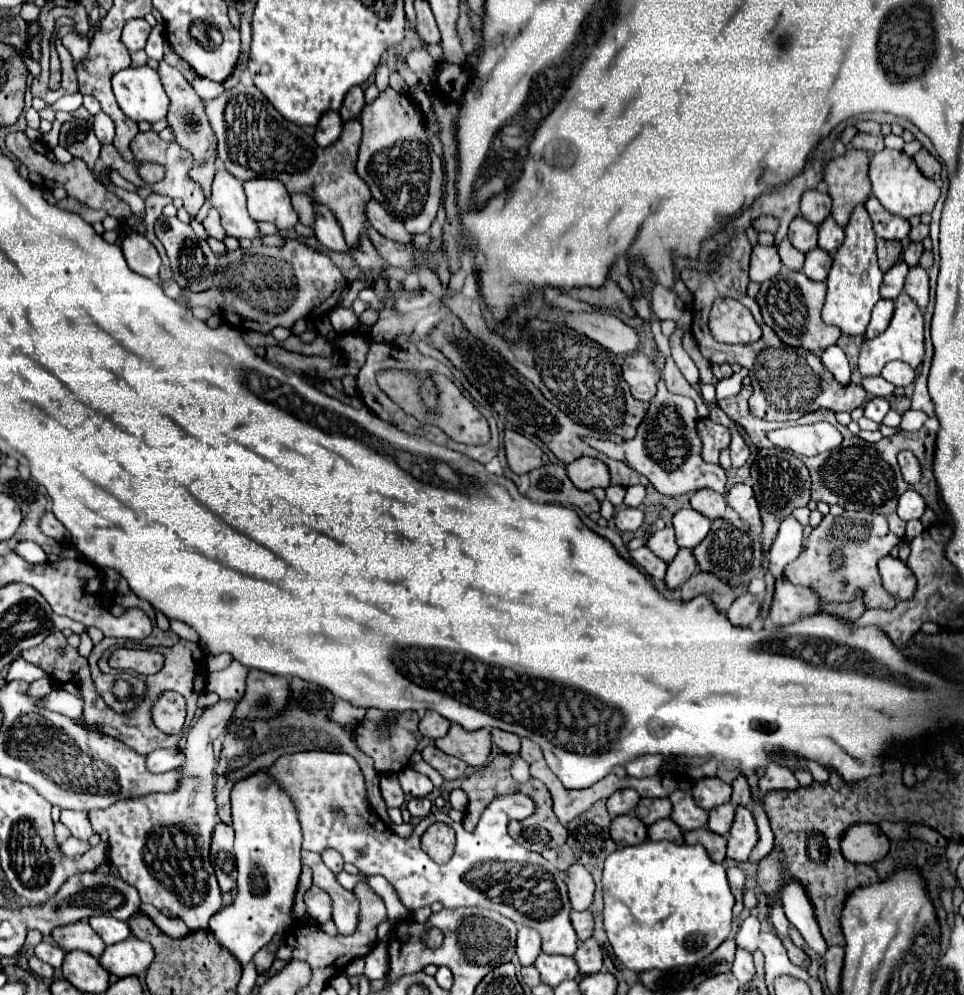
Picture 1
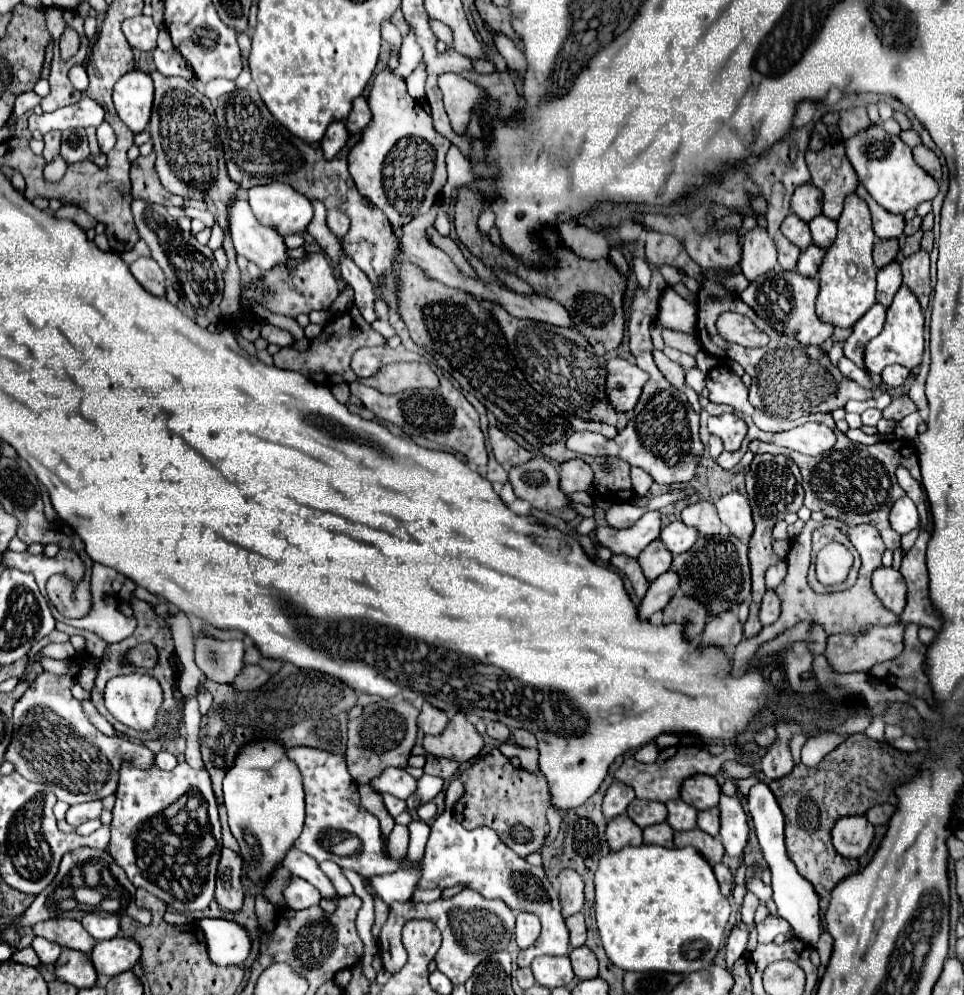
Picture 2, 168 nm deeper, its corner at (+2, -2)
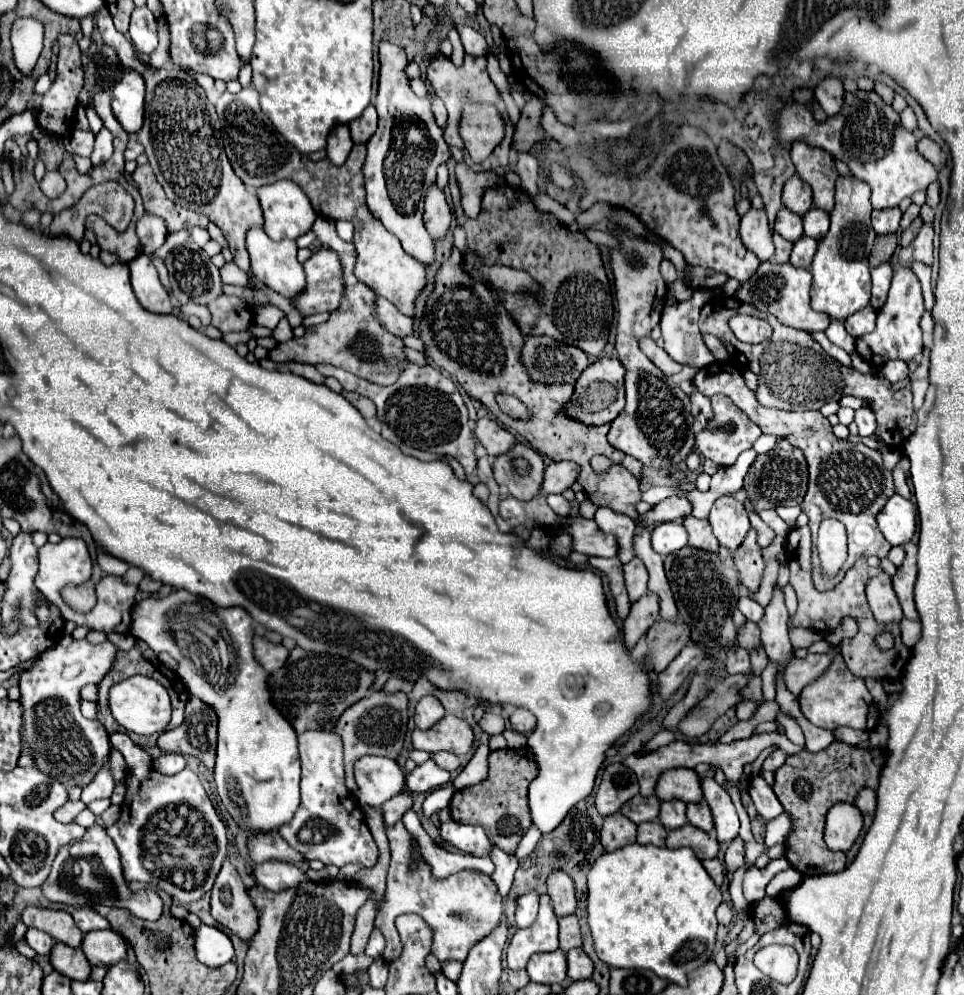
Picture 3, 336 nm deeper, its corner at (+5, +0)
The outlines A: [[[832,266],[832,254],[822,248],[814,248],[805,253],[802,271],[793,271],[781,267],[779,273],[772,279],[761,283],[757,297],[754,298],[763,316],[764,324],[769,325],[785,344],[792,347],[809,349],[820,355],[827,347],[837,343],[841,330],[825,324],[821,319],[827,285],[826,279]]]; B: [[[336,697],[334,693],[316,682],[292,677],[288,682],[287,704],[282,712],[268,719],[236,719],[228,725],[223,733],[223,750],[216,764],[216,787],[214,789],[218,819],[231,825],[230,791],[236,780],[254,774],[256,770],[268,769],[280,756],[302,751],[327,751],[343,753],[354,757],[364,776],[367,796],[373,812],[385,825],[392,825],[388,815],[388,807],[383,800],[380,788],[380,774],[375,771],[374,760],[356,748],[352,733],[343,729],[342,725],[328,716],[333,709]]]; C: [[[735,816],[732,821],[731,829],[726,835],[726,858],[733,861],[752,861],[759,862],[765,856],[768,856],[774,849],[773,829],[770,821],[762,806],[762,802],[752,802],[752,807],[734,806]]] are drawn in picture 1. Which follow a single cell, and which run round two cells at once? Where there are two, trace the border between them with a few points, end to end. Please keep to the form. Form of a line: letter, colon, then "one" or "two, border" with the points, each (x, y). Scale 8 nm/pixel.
A: two, border (801, 271), (810, 279), (825, 281)
B: one
C: two, border (751, 808), (758, 839), (750, 851), (748, 859)

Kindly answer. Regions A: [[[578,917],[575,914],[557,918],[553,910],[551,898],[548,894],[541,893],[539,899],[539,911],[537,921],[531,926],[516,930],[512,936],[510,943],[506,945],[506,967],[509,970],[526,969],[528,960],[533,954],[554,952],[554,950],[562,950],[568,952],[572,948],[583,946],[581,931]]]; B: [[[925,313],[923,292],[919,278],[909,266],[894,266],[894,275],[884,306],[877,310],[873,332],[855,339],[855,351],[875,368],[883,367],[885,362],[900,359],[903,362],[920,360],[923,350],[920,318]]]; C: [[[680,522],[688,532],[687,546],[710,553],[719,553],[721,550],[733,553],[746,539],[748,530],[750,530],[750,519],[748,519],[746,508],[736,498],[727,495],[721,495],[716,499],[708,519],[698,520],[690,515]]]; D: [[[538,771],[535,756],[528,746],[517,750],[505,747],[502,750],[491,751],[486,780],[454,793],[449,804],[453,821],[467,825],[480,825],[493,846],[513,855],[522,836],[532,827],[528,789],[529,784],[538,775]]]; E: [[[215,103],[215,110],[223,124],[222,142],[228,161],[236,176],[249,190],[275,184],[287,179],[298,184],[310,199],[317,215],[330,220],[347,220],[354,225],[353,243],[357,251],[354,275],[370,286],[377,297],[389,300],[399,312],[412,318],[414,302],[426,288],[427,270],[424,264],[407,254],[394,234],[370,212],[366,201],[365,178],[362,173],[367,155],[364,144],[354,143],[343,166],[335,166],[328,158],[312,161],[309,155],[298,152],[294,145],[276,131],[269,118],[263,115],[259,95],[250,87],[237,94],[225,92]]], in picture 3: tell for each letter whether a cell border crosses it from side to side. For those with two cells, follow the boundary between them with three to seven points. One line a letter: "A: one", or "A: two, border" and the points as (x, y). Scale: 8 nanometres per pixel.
A: two, border (559, 918), (558, 933), (559, 948)
B: one
C: two, border (708, 519), (711, 532), (721, 549)
D: one
E: one

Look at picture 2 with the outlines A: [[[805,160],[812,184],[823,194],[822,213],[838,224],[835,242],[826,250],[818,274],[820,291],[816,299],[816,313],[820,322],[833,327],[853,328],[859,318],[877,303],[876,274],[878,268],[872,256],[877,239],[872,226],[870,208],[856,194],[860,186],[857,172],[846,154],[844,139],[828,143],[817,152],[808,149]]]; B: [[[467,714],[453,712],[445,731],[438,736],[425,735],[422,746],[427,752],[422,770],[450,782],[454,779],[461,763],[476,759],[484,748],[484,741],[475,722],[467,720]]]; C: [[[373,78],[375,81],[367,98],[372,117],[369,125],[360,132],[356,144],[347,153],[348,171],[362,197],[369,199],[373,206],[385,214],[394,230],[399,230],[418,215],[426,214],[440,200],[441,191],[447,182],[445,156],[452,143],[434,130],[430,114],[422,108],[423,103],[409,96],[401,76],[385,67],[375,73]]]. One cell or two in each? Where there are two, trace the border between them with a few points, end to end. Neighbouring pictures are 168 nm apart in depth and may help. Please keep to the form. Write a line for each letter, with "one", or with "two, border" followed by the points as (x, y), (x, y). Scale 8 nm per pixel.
A: two, border (855, 193), (850, 193), (844, 199), (843, 209), (836, 221)
B: two, border (427, 753), (451, 759), (454, 758), (460, 763)
C: one

